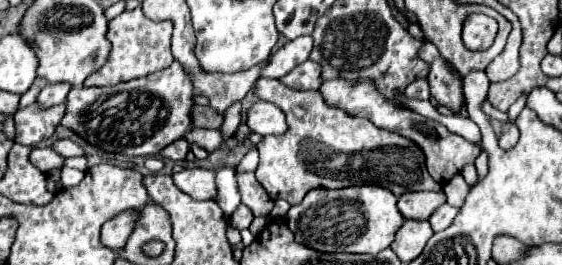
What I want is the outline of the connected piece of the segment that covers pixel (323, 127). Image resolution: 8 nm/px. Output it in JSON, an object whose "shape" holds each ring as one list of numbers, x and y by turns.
{"shape":[[260,78,254,94,260,100,276,104,286,114,288,124,284,136,266,136,258,142,260,164,254,174,272,200,284,198,294,206,312,188,346,188,358,184,378,184,396,196,410,190,442,190,442,184,428,174,424,154,412,140,376,128,366,118,348,116,344,110,326,106,320,92,300,92,284,86,280,80]]}

